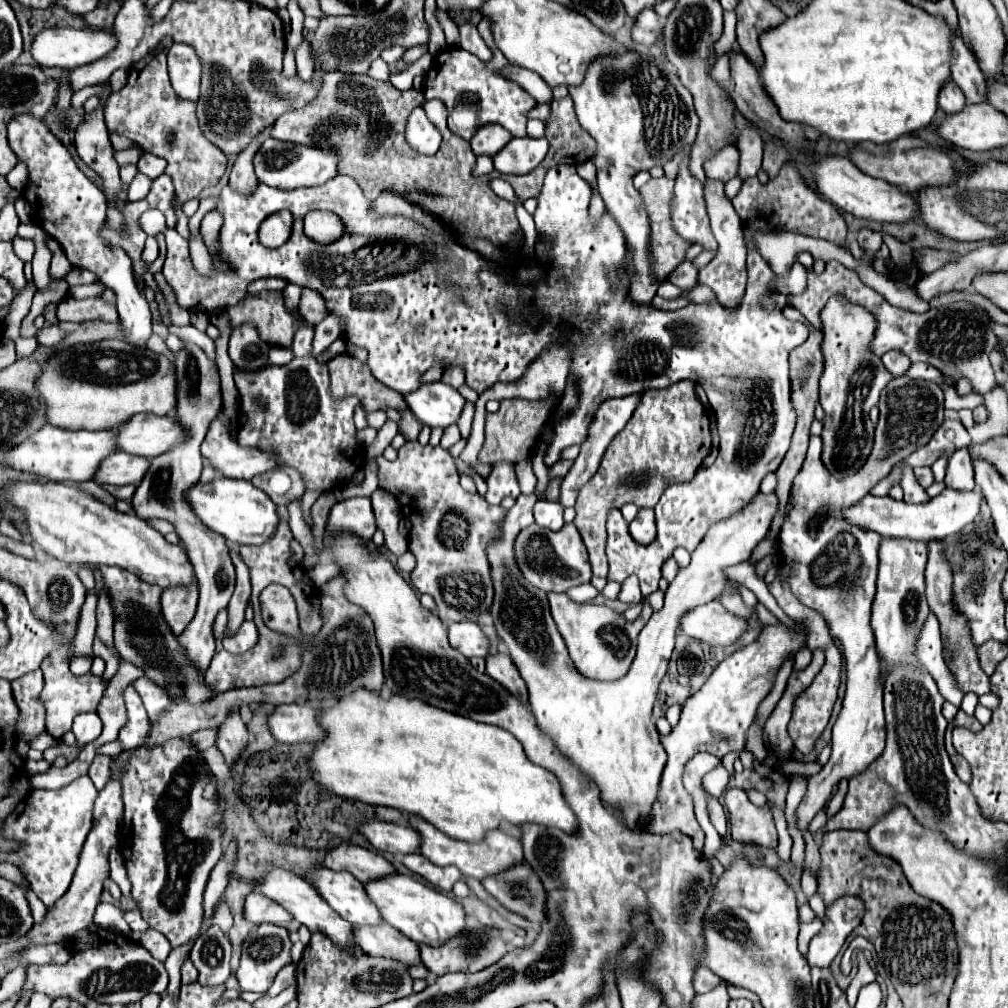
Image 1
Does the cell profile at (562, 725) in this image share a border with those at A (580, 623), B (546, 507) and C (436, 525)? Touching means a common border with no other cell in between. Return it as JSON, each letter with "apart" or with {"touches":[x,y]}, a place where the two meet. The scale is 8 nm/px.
{"A":{"touches":[573,660]},"B":{"touches":[533,508]},"C":{"touches":[489,560]}}

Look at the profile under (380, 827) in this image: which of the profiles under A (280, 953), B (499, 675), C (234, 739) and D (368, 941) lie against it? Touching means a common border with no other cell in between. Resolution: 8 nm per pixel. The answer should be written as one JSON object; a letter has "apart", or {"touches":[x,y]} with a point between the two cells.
{"A":"apart","B":"apart","C":"apart","D":"apart"}

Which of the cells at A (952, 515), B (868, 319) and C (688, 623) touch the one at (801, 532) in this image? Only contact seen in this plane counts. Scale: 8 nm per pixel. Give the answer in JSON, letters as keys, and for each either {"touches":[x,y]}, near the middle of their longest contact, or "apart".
{"A":{"touches":[857,524]},"B":{"touches":[857,470]},"C":"apart"}

